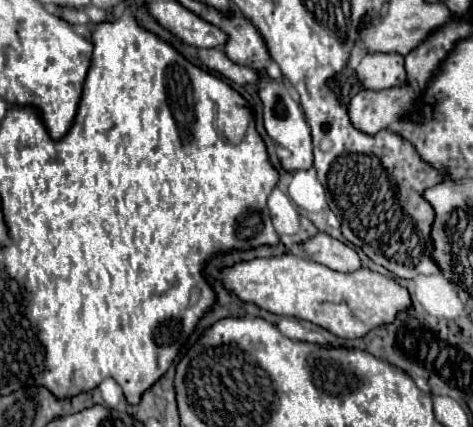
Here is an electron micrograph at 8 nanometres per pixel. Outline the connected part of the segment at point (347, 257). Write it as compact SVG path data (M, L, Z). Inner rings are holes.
M319 232L317 236L303 242L301 250L311 260L315 260L323 266L329 266L333 270L339 270L339 272L355 272L363 266L359 262L359 254L351 246L331 238L325 232Z

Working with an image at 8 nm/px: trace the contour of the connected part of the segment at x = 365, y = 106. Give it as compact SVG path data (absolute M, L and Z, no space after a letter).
M411 86L387 90L363 90L349 102L351 122L357 130L377 134L383 128L398 132L403 126L403 114L415 104Z

